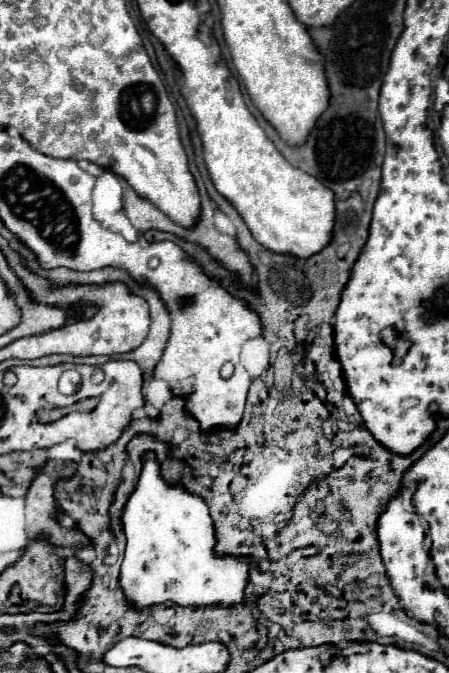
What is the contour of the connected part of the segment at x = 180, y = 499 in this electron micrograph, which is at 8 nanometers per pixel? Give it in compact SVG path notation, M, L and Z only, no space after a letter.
M153 452L141 454L141 474L129 494L129 500L121 514L121 524L127 540L119 588L123 590L127 602L137 610L145 610L157 604L173 602L175 606L243 606L243 590L249 578L251 558L247 556L219 556L215 554L215 526L209 514L205 500L197 494L191 494L183 484L169 484L161 478L161 466Z

